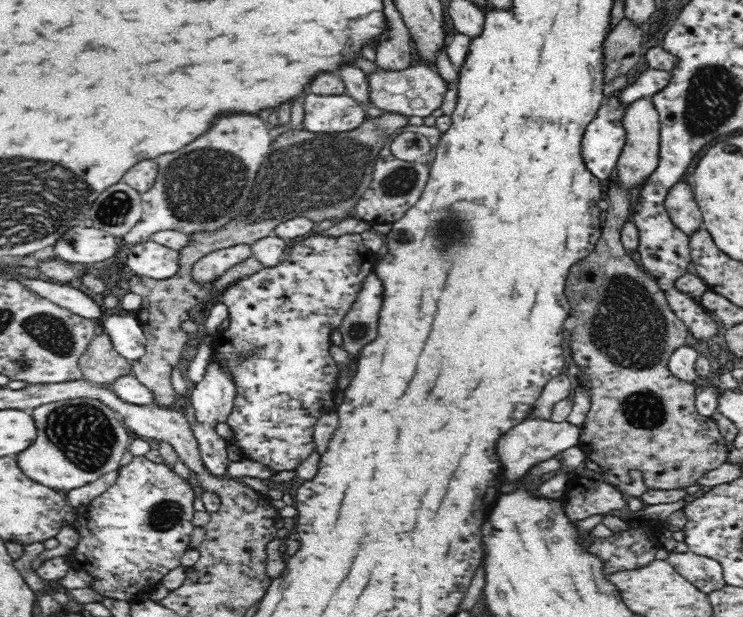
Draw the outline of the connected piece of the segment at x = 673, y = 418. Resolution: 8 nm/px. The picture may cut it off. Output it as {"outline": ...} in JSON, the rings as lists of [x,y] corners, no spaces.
{"outline":[[[614,181],[604,193],[608,210],[601,237],[587,258],[570,267],[566,280],[566,296],[572,306],[570,316],[578,319],[577,326],[571,330],[571,356],[582,371],[580,381],[584,381],[584,384],[580,385],[584,385],[590,393],[590,410],[581,426],[578,446],[583,449],[587,459],[596,463],[603,472],[617,476],[620,482],[631,483],[638,470],[642,472],[648,490],[681,489],[697,484],[705,472],[727,462],[725,438],[712,418],[696,411],[696,388],[678,379],[669,369],[670,355],[679,346],[686,345],[688,327],[672,311],[658,283],[626,255],[620,230],[630,214],[632,192],[622,189],[620,183]]]}

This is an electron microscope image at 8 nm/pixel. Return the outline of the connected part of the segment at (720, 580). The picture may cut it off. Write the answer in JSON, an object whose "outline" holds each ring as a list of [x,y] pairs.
{"outline":[[[669,551],[667,561],[678,574],[707,595],[726,585],[723,568],[713,558],[700,556],[690,551],[685,553]]]}

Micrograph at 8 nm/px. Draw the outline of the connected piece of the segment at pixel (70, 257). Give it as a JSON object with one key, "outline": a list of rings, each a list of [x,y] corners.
{"outline":[[[82,225],[65,232],[54,245],[56,256],[69,263],[98,264],[112,258],[119,246],[116,237],[98,228],[86,228]]]}

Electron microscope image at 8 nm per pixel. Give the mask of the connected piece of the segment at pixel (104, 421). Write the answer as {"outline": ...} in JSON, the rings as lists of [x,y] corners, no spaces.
{"outline":[[[94,398],[60,400],[33,408],[38,436],[30,448],[18,454],[22,472],[55,491],[66,493],[86,486],[104,474],[114,474],[133,437],[109,406]]]}

